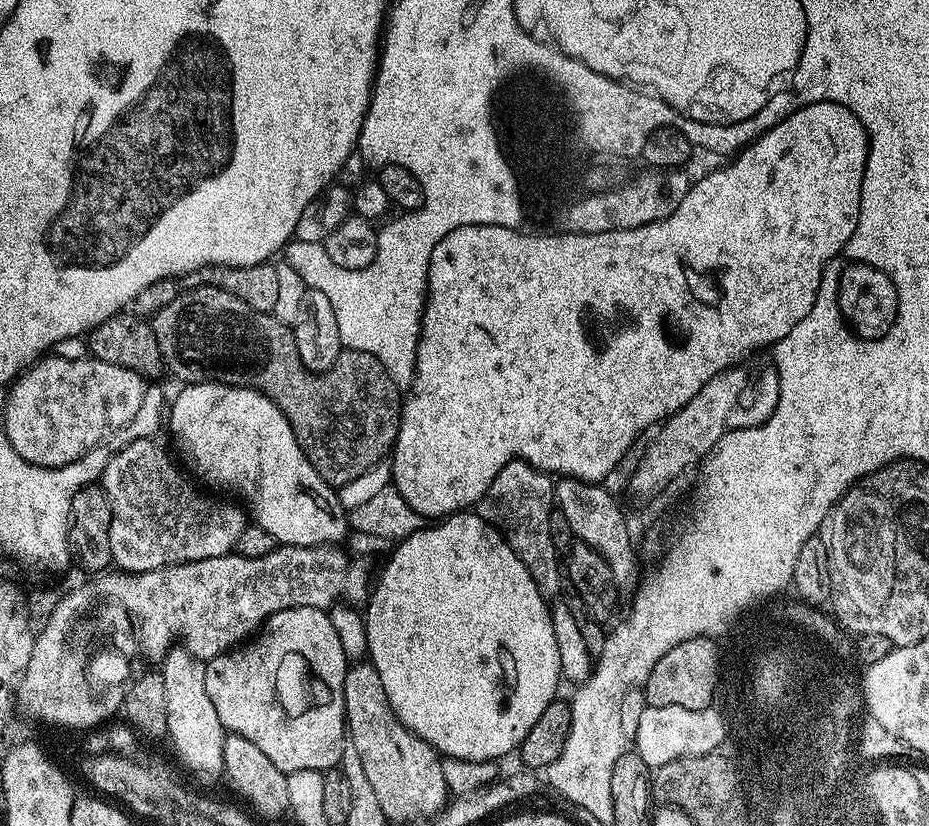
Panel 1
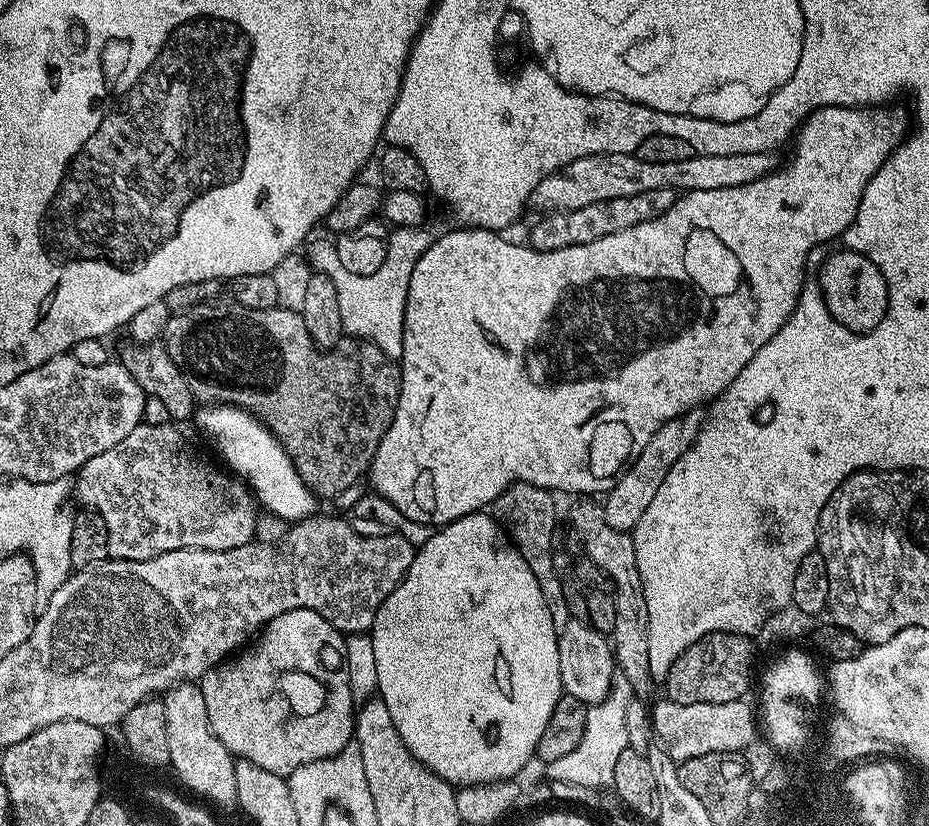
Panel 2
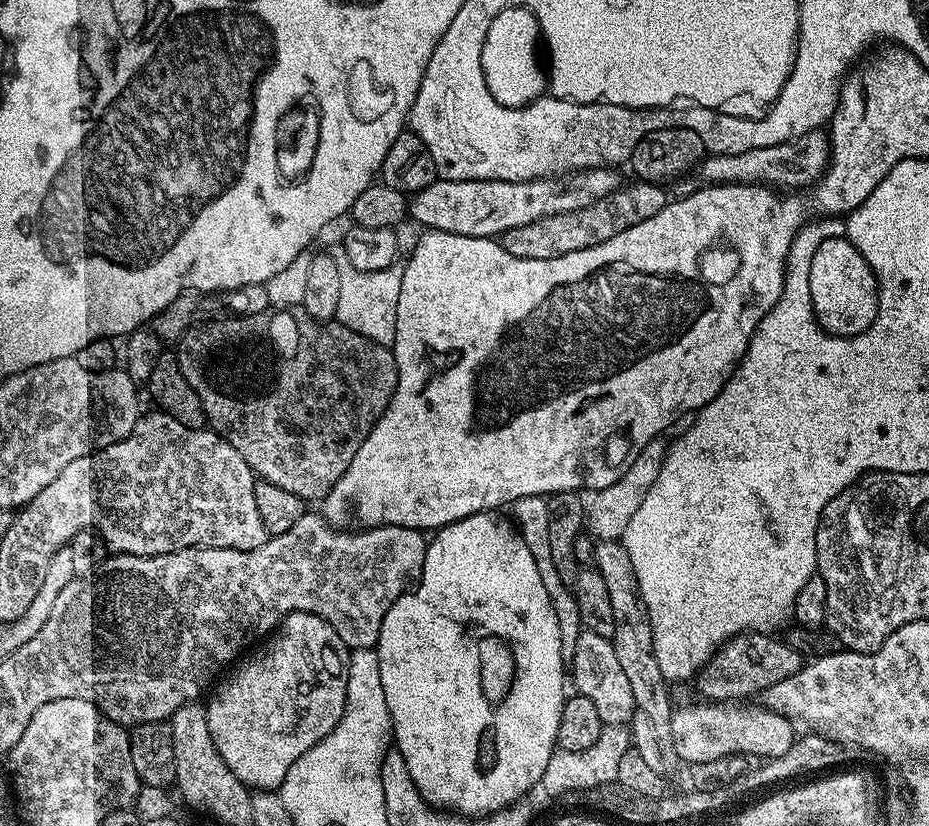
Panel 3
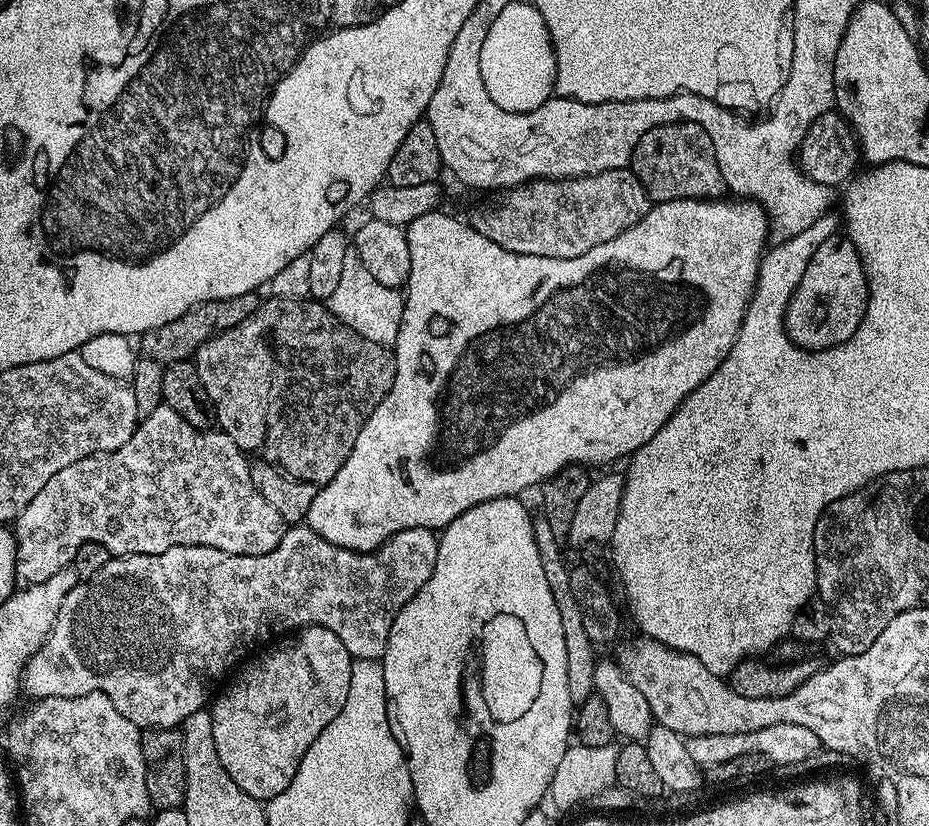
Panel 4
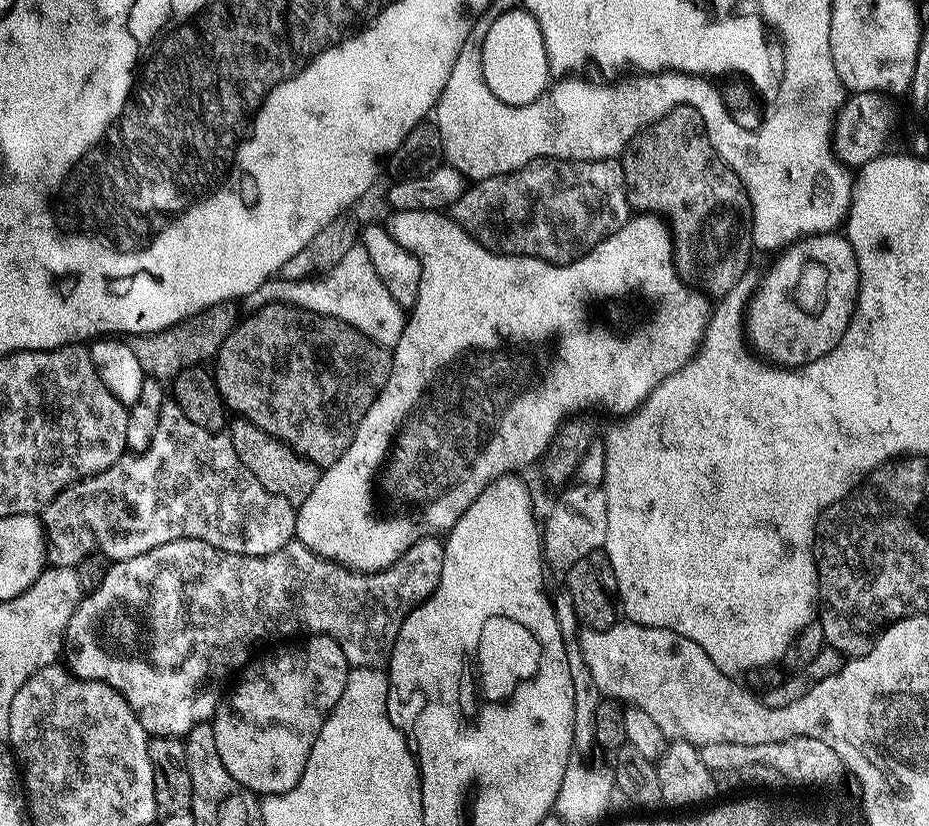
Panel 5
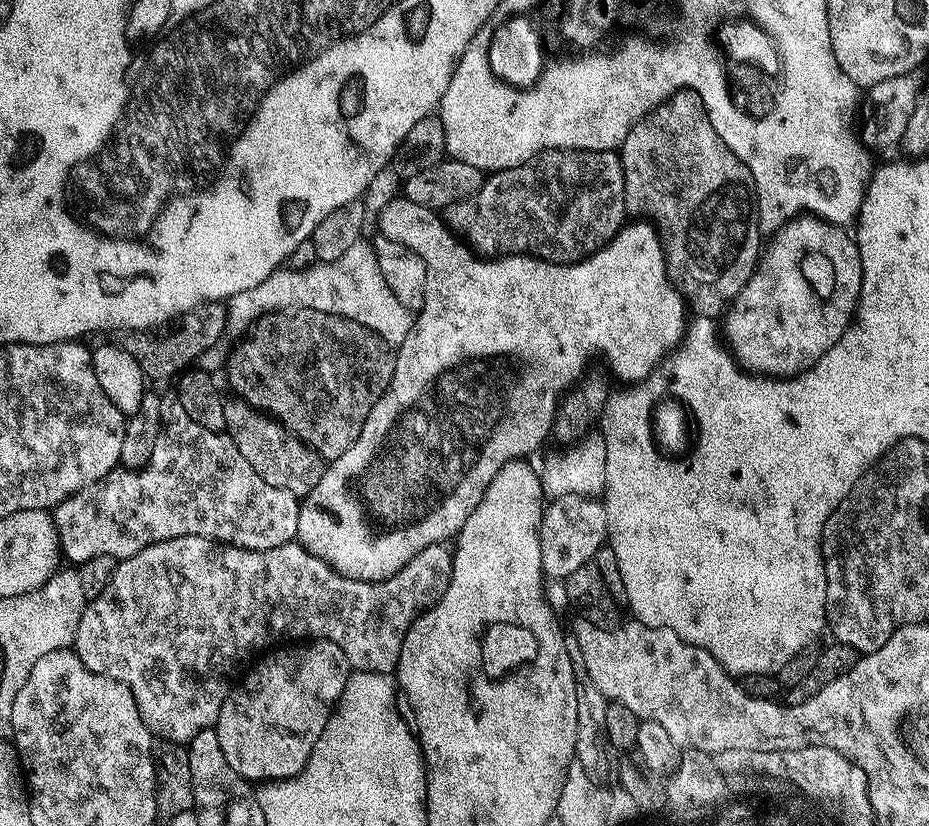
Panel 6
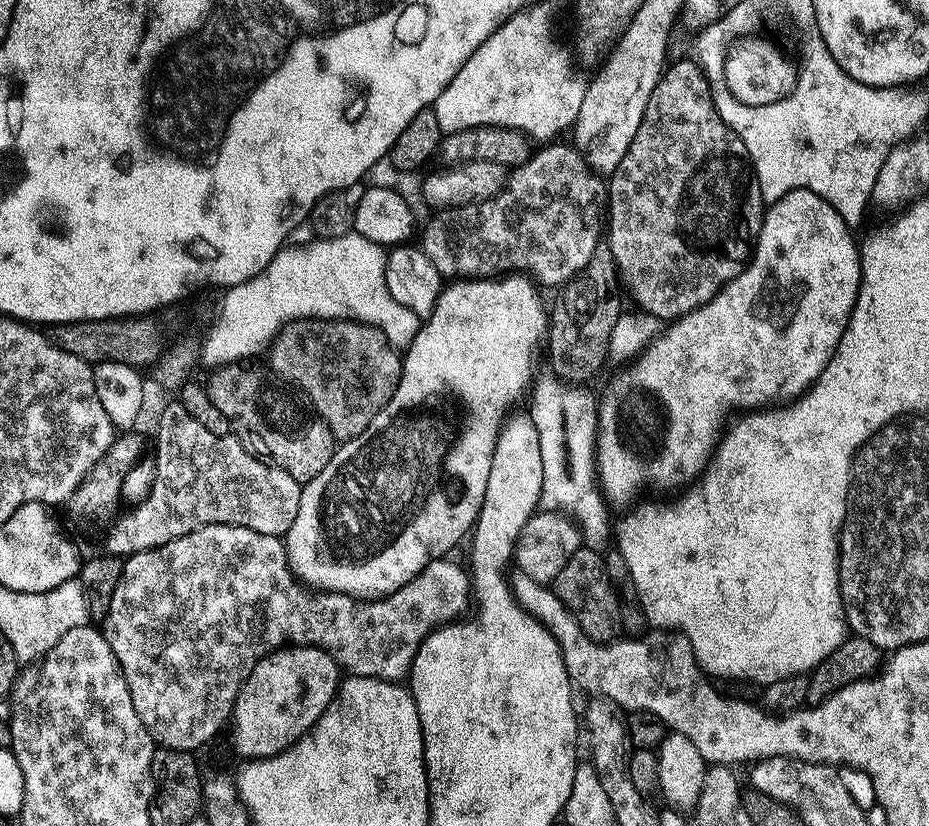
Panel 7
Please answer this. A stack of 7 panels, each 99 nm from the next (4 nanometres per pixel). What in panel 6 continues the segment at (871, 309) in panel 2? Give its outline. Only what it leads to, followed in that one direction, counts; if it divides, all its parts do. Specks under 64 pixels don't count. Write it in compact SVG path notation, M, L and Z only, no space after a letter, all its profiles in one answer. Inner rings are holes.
M796 214L776 229L769 244L767 241L755 272L723 317L727 347L735 363L745 373L760 378L798 376L807 368L814 367L822 354L826 354L826 350L830 350L830 346L842 338L854 319L864 273L855 239L844 232L847 231L841 225L832 224L815 214ZM774 317L777 318L776 322L768 322L768 318Z

